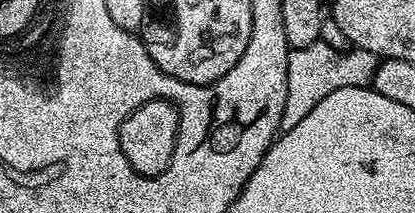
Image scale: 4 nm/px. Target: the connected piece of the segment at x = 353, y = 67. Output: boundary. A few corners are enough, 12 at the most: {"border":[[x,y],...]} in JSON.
{"border":[[320,40],[290,49],[282,133],[339,88],[372,85],[381,61]]}

